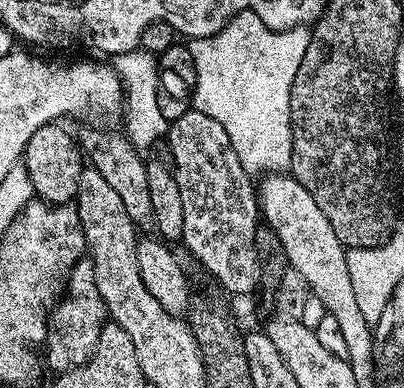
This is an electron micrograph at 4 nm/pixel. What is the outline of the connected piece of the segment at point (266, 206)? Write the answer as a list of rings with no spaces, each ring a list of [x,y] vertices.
[[[269,173],[261,180],[258,184],[260,212],[265,223],[277,232],[289,267],[305,278],[313,295],[320,297],[329,314],[336,318],[342,336],[358,334],[356,338],[364,340],[364,351],[368,346],[375,346],[373,331],[362,316],[353,292],[347,249],[314,196],[289,173]]]

